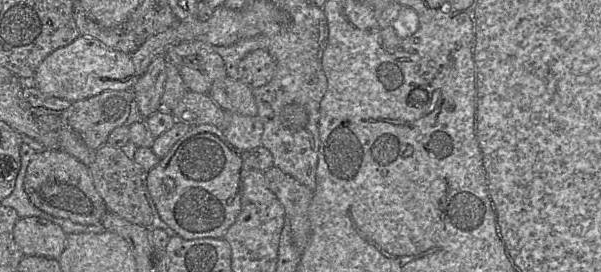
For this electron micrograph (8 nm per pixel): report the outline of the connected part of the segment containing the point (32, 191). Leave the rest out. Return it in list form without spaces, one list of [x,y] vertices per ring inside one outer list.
[[[61,150],[36,153],[24,179],[25,192],[38,209],[58,218],[90,226],[101,223],[108,209],[94,187],[89,167]]]

